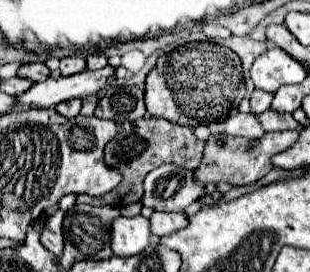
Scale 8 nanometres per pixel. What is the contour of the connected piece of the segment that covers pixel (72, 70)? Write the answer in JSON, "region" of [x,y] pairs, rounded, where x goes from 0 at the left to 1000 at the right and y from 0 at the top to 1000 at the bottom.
{"region":[[[255,202],[203,210],[203,217],[197,217],[197,246],[190,246],[197,276],[242,276],[242,268],[261,268],[261,261],[274,261],[274,254],[281,254],[281,232],[274,232],[274,217],[255,210]]]}

